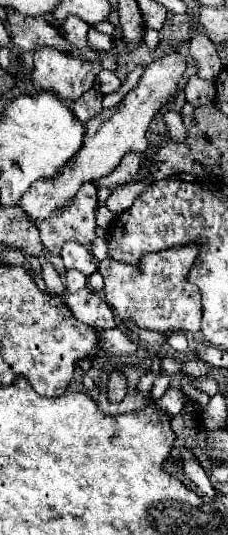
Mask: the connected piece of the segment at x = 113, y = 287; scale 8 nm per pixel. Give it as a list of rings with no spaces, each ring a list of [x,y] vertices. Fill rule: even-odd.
[[[183,246],[183,248],[167,248],[159,252],[151,252],[139,260],[139,264],[117,264],[107,258],[99,262],[99,272],[105,278],[105,302],[111,304],[115,314],[121,320],[131,318],[137,326],[155,332],[187,332],[195,334],[201,330],[201,296],[199,290],[187,282],[187,272],[191,264],[197,260],[199,248]]]

